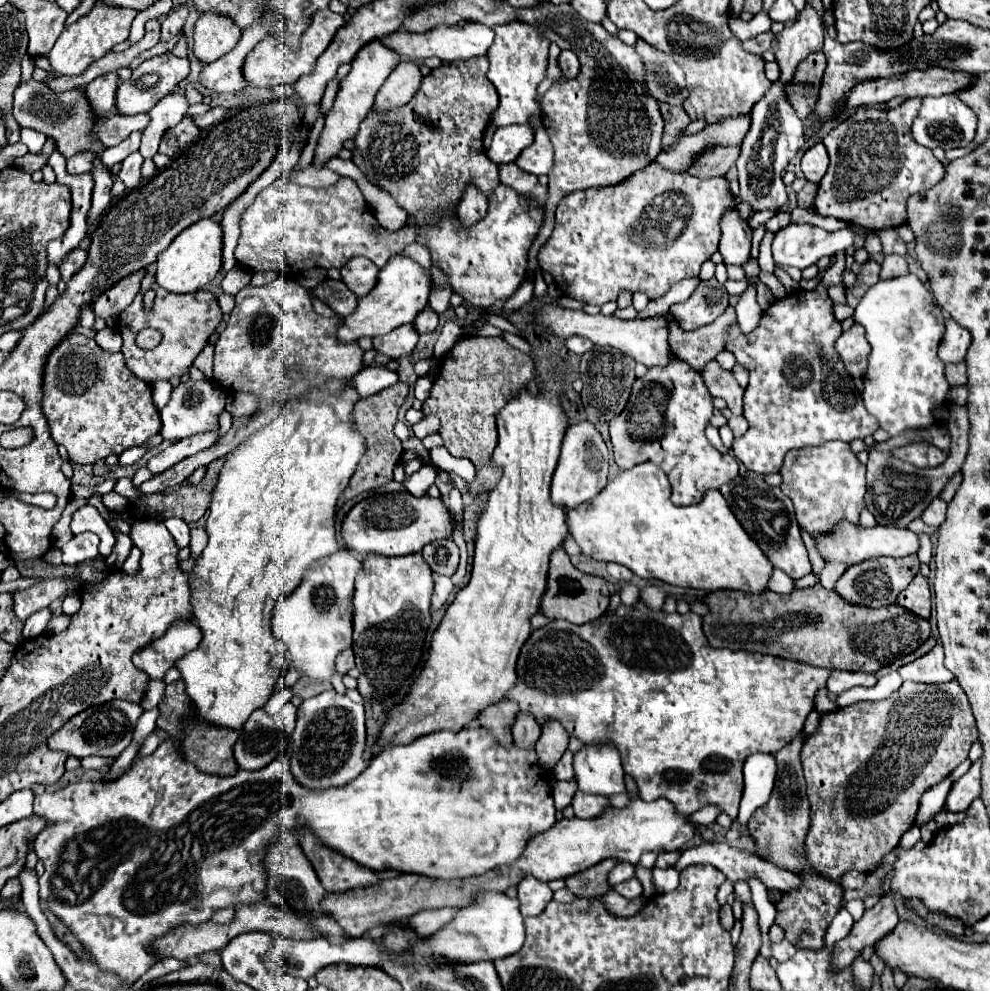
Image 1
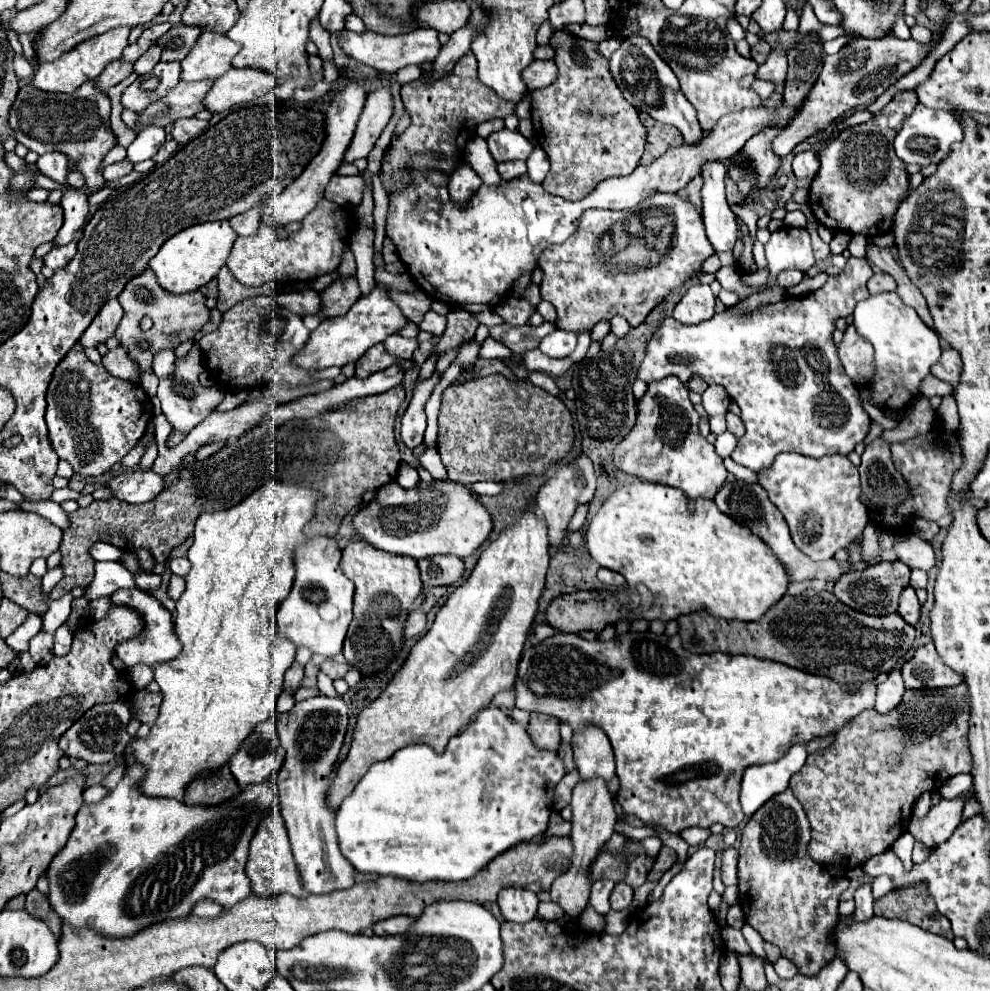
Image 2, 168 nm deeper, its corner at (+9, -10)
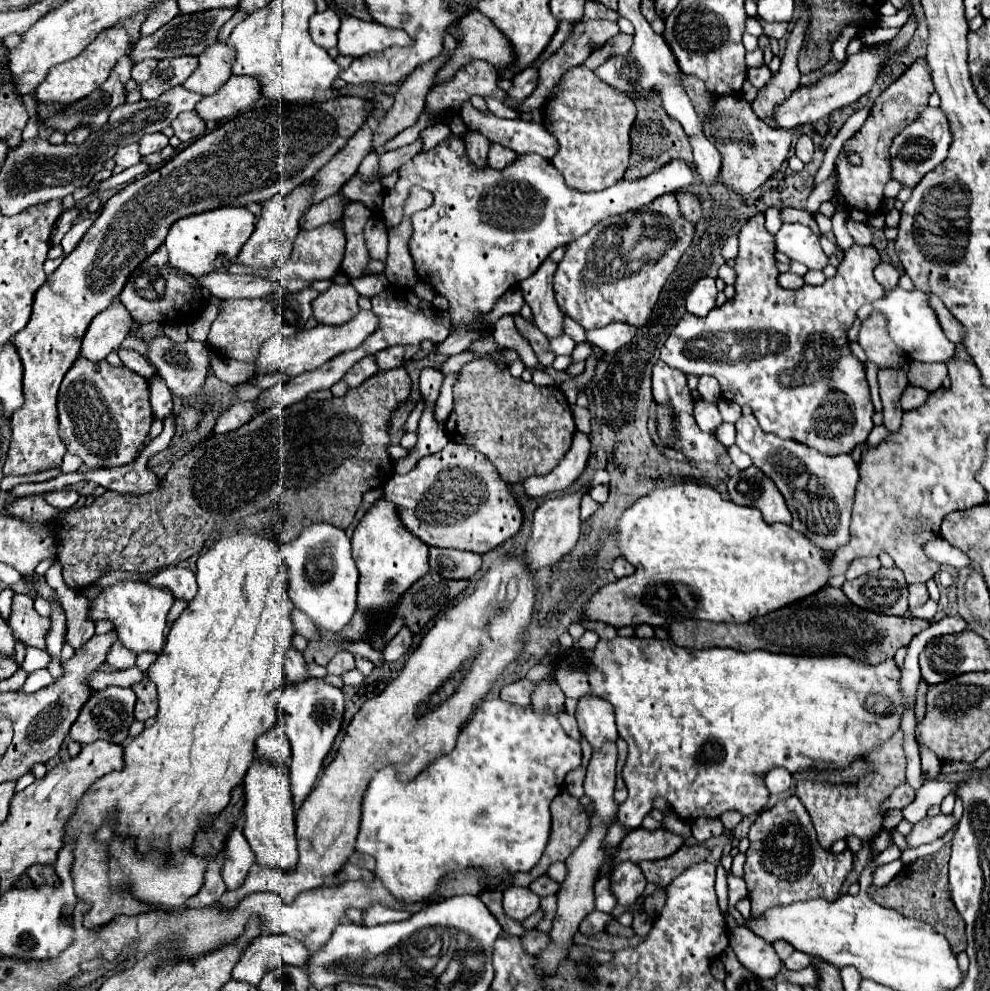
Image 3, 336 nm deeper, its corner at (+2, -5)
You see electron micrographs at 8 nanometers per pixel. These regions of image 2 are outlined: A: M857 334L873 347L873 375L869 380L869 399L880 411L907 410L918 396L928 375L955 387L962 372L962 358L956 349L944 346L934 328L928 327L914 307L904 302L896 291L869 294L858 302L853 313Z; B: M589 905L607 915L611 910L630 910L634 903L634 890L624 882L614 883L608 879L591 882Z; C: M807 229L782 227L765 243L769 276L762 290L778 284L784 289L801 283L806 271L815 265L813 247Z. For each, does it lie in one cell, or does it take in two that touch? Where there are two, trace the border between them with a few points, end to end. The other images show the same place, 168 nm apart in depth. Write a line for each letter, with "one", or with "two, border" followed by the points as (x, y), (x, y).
A: two, border (942, 346), (939, 357), (930, 367), (931, 373)
B: two, border (615, 883), (608, 900), (611, 909)
C: two, border (804, 274), (796, 269), (782, 270), (777, 275), (777, 283)

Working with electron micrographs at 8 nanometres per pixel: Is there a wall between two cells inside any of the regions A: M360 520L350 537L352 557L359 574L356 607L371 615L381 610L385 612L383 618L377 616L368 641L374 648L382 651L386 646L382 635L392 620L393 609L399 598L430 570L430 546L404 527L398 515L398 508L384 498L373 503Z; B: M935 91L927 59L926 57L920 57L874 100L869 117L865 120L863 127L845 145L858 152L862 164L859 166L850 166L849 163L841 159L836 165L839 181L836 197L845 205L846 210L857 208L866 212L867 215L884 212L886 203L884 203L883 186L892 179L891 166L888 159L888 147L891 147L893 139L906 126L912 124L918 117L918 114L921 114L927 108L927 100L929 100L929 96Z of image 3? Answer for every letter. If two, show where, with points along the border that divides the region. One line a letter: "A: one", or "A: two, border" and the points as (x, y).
A: one
B: one

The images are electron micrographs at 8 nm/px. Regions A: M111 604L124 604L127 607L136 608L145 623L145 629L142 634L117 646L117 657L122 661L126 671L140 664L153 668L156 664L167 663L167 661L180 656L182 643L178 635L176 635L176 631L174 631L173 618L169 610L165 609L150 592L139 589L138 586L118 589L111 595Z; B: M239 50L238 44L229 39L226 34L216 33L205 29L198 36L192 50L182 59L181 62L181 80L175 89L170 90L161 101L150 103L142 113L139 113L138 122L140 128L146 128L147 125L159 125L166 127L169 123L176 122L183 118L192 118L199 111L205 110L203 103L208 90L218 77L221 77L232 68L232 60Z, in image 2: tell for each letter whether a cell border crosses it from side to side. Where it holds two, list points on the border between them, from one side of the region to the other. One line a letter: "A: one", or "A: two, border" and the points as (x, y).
A: one
B: two, border (215, 79), (197, 80), (180, 80)

